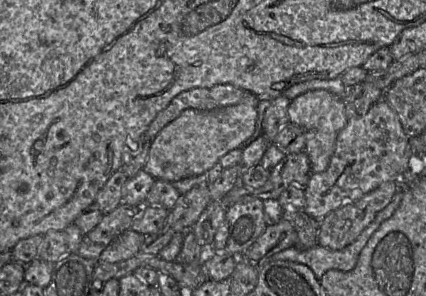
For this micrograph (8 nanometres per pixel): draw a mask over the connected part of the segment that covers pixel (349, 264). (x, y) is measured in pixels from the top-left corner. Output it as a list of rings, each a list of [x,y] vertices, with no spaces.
[[[403,182],[400,184],[399,190],[394,194],[391,201],[376,214],[373,221],[359,236],[343,249],[331,250],[318,244],[307,250],[289,247],[268,257],[268,262],[284,260],[306,265],[314,272],[318,280],[320,280],[328,270],[344,272],[352,270],[369,238],[378,229],[381,223],[390,218],[399,207],[404,193],[404,187],[406,187],[406,184]]]

